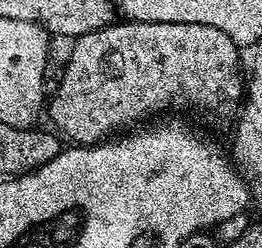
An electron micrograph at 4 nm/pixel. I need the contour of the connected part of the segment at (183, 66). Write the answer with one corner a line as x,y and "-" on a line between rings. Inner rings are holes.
126,20
109,24
100,30
92,30
77,37
73,44
74,49
71,50
70,57
66,60
66,69
62,72
62,81
54,96
52,92
49,97
48,116
50,112
54,119
53,127
67,141
70,139
70,142
78,146
101,144
115,134
125,133
141,125
146,122
141,120
146,120
149,116
169,113
166,112
169,108
191,108
194,112
203,112
218,120
225,116
233,117
244,96
244,68
242,72
242,60
238,57
240,46
232,42
232,38
224,34
224,30
216,30
216,26
192,22

